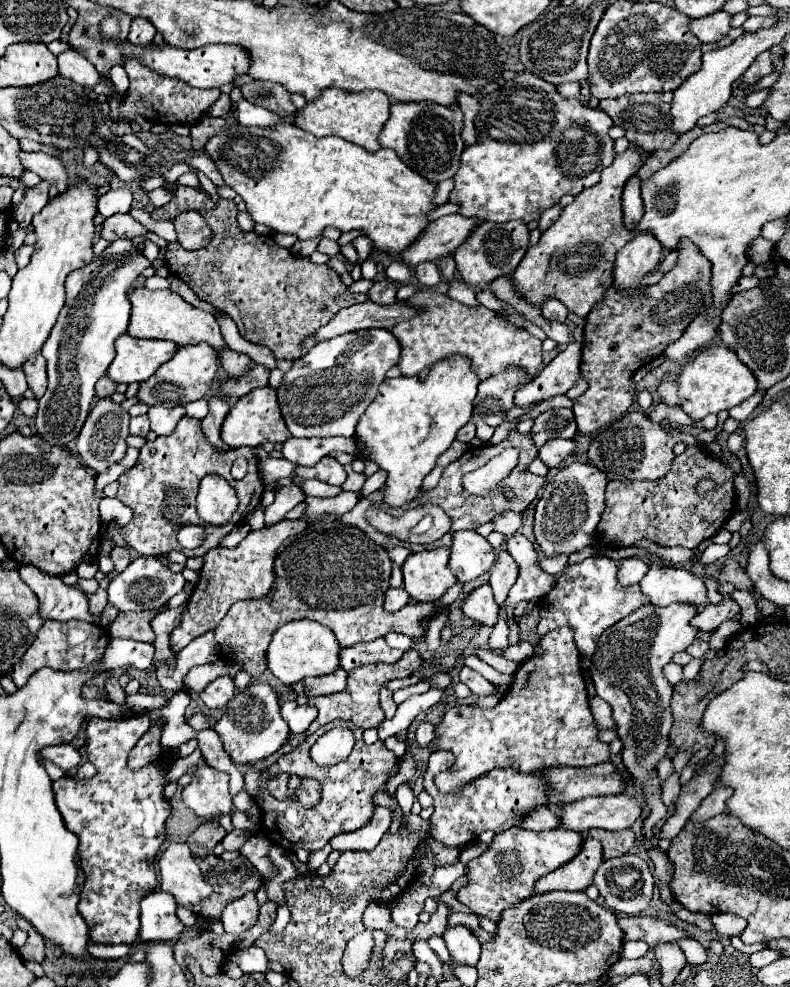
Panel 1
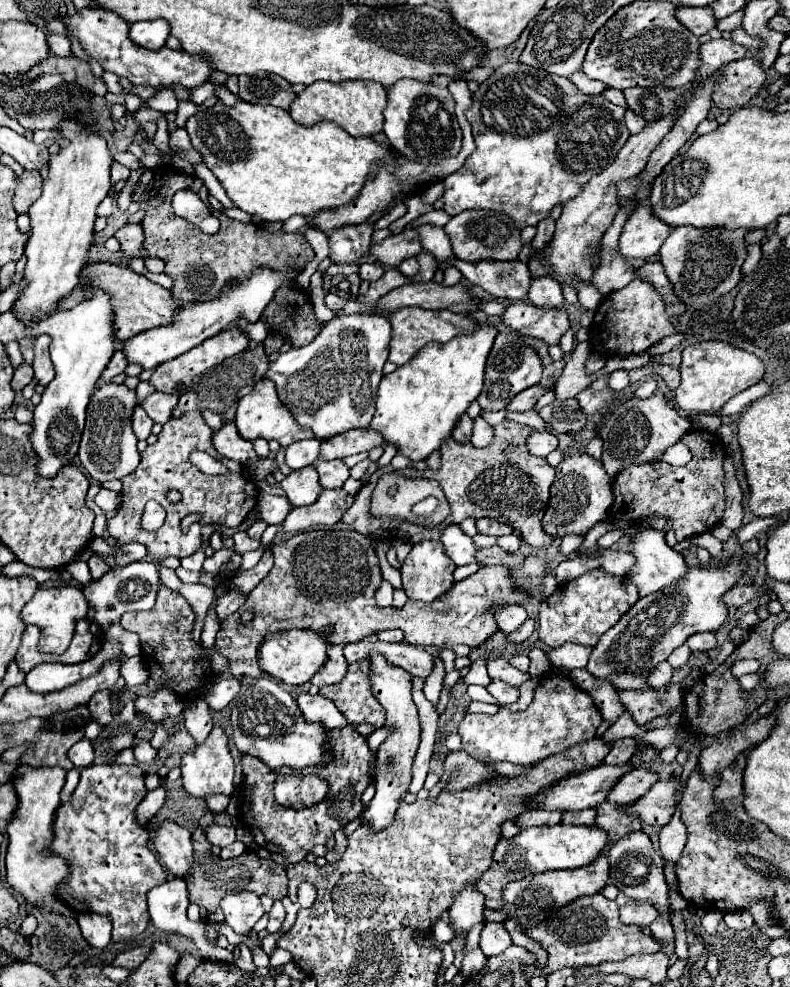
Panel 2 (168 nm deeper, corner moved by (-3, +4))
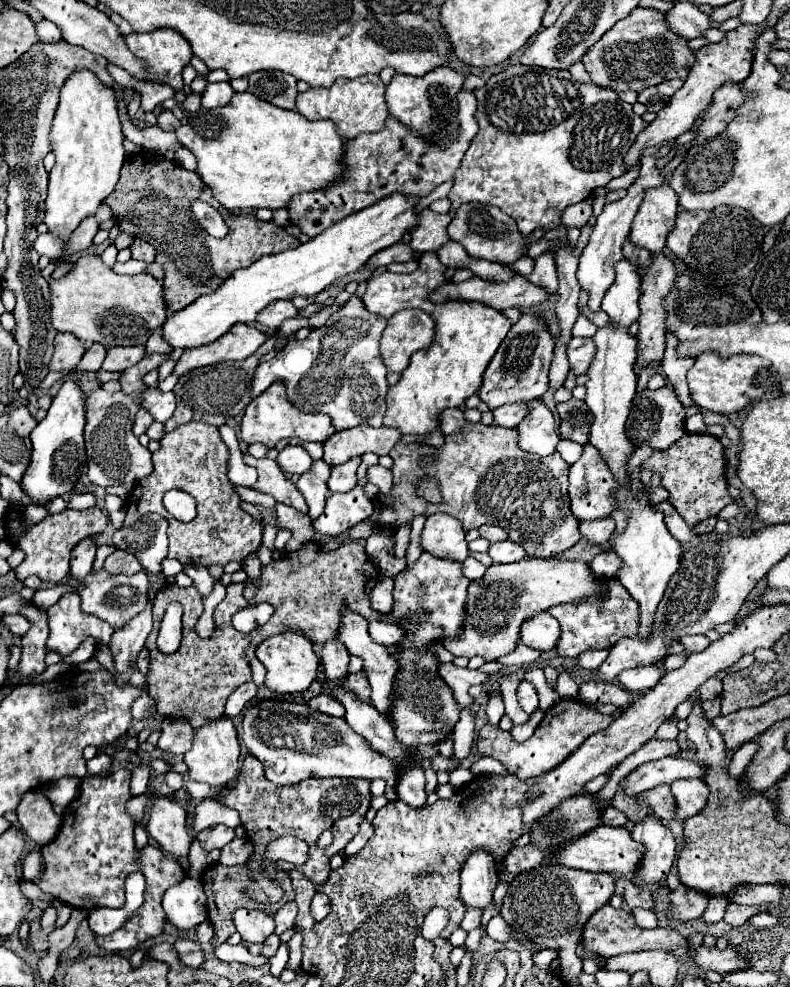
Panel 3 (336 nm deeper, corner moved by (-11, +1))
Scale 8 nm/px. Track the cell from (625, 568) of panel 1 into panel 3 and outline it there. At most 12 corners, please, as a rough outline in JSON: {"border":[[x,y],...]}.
{"border":[[601,551],[589,563],[597,579],[611,579],[621,569],[615,551]]}

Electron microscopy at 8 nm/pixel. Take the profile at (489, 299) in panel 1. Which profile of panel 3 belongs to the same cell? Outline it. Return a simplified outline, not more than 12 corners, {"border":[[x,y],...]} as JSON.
{"border":[[571,337],[567,357],[571,369],[581,375],[593,361],[595,343]]}

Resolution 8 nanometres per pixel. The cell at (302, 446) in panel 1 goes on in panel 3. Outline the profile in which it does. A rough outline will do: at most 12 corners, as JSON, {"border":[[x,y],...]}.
{"border":[[301,445],[285,447],[277,463],[285,473],[301,475],[313,457]]}

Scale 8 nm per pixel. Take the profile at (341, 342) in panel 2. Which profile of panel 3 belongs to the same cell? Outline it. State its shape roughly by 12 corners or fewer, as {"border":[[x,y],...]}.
{"border":[[353,295],[257,367],[335,431],[381,427],[387,319]]}

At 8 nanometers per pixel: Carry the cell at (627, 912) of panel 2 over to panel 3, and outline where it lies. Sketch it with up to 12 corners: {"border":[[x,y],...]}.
{"border":[[617,879],[615,893],[629,909],[655,909],[651,893],[631,879]]}

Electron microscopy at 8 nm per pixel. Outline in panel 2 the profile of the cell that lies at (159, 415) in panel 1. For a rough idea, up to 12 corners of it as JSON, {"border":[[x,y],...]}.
{"border":[[155,392],[141,402],[153,422],[165,424],[179,400]]}

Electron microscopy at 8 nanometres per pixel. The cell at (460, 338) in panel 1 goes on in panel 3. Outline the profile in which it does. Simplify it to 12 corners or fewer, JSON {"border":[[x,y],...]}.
{"border":[[423,309],[395,313],[381,337],[389,371],[431,347],[435,321]]}

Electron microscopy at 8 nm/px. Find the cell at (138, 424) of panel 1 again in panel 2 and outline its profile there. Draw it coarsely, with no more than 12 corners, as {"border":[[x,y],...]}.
{"border":[[141,406],[133,412],[133,432],[147,440],[153,420]]}

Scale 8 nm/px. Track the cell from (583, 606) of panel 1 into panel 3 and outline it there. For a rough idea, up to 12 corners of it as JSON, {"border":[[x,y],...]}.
{"border":[[619,579],[547,609],[557,651],[575,659],[637,635],[639,605]]}

